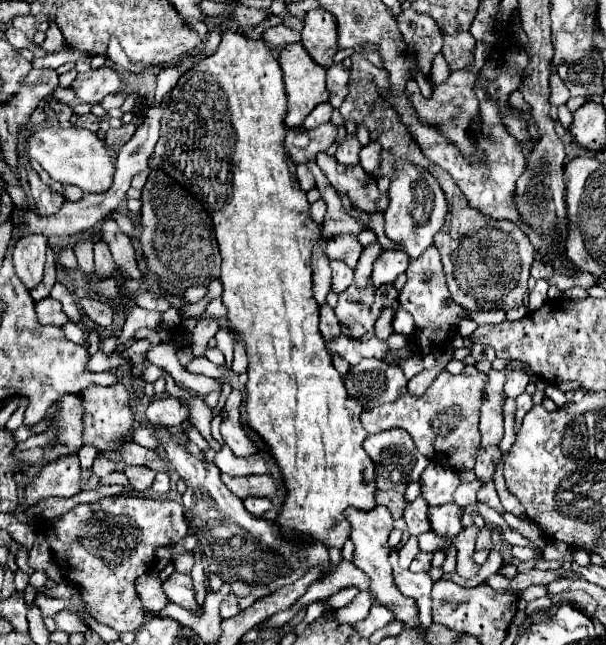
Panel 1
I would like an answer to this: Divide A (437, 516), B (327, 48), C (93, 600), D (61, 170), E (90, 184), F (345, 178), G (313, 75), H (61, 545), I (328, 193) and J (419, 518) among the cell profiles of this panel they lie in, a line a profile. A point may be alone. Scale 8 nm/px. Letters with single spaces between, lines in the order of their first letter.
A
B
C H
D E
F
G
I
J

